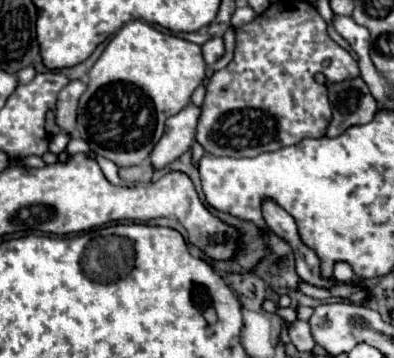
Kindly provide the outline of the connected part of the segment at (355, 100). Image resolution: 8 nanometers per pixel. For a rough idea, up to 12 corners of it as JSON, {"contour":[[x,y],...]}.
{"contour":[[366,82],[328,84],[336,102],[326,136],[366,124],[378,112],[378,102]]}

